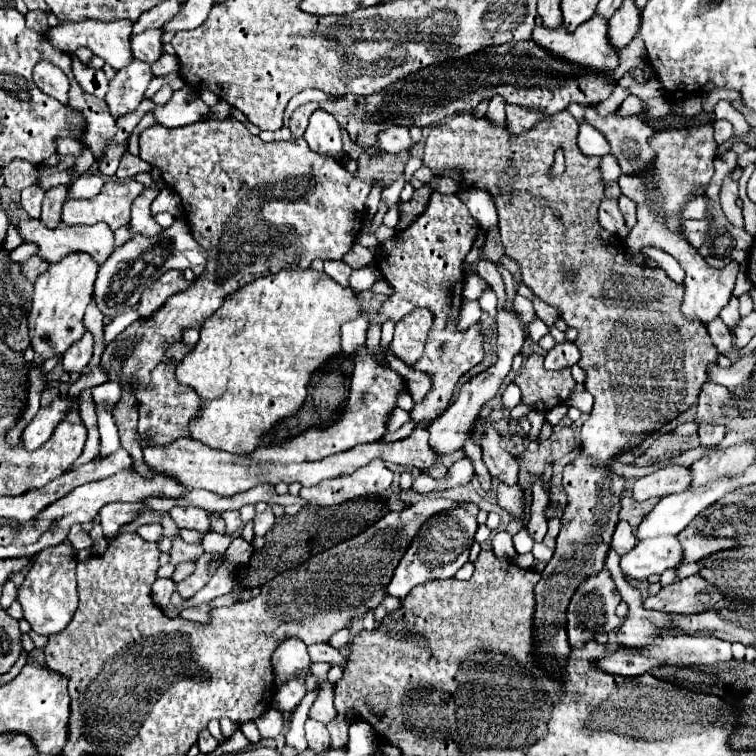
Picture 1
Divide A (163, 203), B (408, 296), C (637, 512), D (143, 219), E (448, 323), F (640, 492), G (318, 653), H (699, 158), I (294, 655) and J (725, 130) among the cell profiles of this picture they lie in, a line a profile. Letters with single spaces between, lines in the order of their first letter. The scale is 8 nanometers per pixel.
A
B E
C
D
F
G
H
I
J

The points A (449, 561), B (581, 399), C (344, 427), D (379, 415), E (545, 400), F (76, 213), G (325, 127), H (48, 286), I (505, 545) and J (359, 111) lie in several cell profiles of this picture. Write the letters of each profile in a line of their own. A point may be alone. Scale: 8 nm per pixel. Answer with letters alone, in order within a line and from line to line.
A
B
C D
E
F
G
H
I
J

